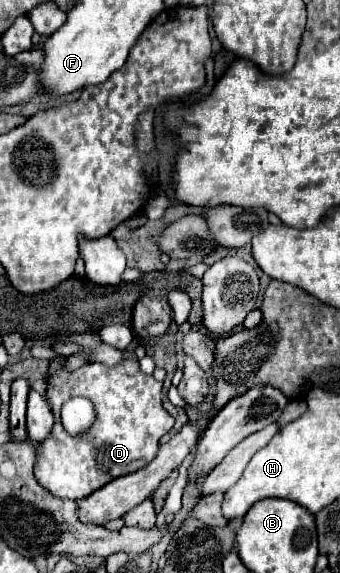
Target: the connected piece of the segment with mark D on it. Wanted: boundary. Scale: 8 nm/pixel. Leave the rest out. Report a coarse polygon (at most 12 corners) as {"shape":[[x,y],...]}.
{"shape":[[135,358],[55,370],[47,400],[87,396],[95,424],[57,420],[37,482],[87,498],[147,466],[175,418]]}

